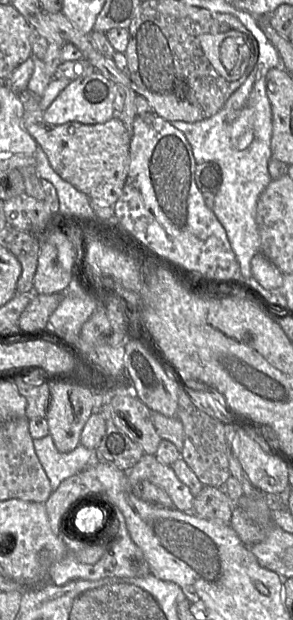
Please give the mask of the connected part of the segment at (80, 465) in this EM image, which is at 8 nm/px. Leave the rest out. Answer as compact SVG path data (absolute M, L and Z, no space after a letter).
M50 434L34 439L35 453L50 481L52 491L55 491L62 481L76 475L94 464L94 450L79 444L68 453L61 453L55 447Z

